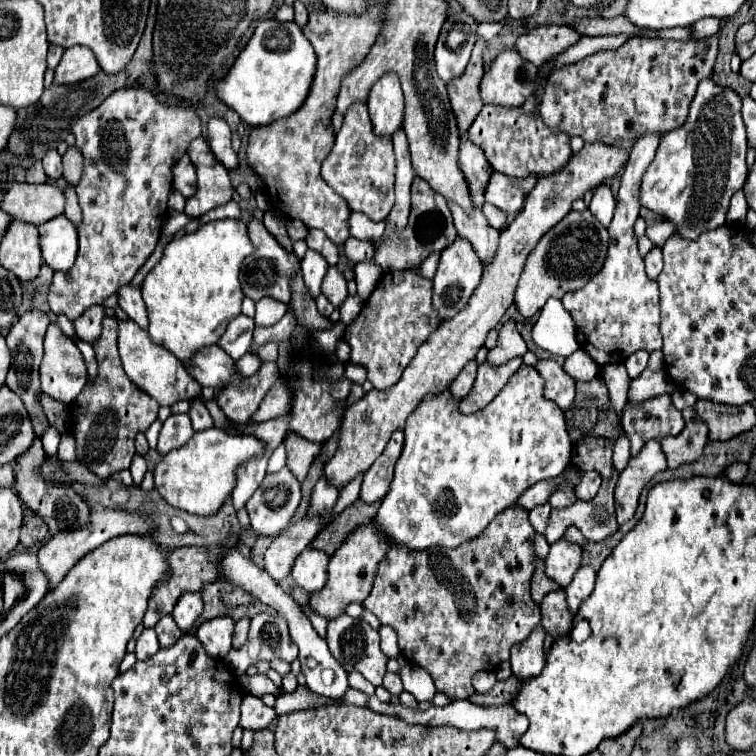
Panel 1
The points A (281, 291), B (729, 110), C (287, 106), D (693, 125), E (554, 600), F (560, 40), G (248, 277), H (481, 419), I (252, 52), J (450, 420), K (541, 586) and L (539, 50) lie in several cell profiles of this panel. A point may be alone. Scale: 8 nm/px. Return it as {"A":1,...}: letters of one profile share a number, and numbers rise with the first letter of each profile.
{"A":1,"B":2,"C":3,"D":2,"E":4,"F":5,"G":1,"H":6,"I":3,"J":6,"K":7,"L":5}

